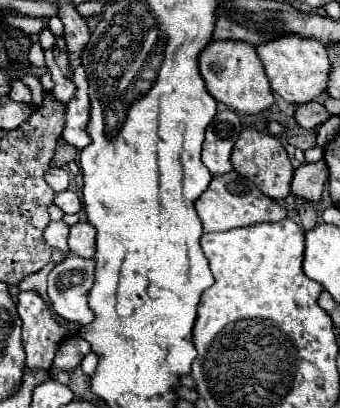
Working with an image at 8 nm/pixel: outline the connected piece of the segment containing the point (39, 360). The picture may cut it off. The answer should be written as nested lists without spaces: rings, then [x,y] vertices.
[[[21,291],[17,311],[23,321],[23,345],[27,351],[27,367],[49,369],[55,357],[55,345],[67,337],[65,329],[51,317],[45,301],[33,291]]]

